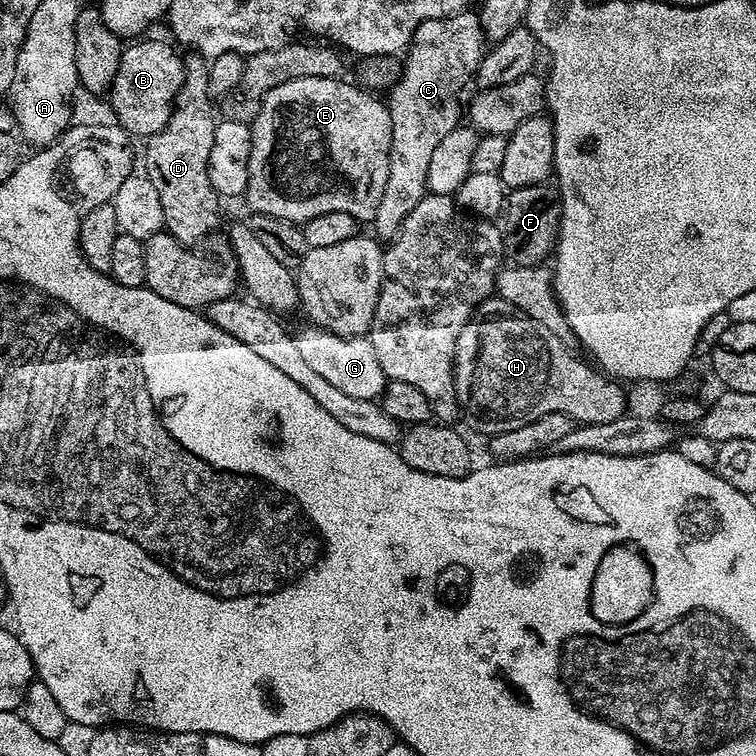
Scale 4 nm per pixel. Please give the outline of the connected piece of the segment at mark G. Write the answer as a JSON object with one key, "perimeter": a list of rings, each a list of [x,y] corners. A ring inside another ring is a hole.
{"perimeter":[[[307,326],[295,333],[298,350],[304,360],[326,382],[331,382],[342,390],[342,394],[350,394],[350,398],[366,398],[376,400],[384,395],[386,377],[382,366],[378,366],[378,357],[374,355],[374,346],[364,336],[339,336],[327,332],[325,328]]]}

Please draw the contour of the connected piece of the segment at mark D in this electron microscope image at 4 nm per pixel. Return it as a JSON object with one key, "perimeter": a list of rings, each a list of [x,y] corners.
{"perimeter":[[[195,54],[185,55],[183,61],[184,85],[180,87],[176,105],[163,130],[147,137],[142,172],[154,182],[154,190],[158,190],[165,229],[179,244],[196,246],[207,241],[220,224],[222,197],[210,186],[208,174],[210,145],[214,142],[218,116],[208,87],[209,61]]]}

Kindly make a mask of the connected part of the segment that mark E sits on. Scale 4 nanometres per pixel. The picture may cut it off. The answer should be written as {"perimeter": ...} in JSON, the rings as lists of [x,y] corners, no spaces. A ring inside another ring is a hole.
{"perimeter":[[[319,76],[318,78],[294,78],[290,82],[282,82],[282,86],[276,86],[270,90],[260,104],[258,114],[250,121],[252,130],[252,149],[248,155],[248,181],[243,199],[248,200],[249,209],[253,213],[269,215],[270,218],[284,219],[286,222],[303,226],[310,222],[310,218],[318,218],[318,214],[350,214],[357,222],[375,221],[378,202],[382,202],[382,190],[386,190],[386,178],[390,164],[390,142],[392,141],[392,127],[390,126],[390,114],[388,105],[379,95],[373,94],[369,89],[359,83],[347,84],[344,78],[335,76]]]}

